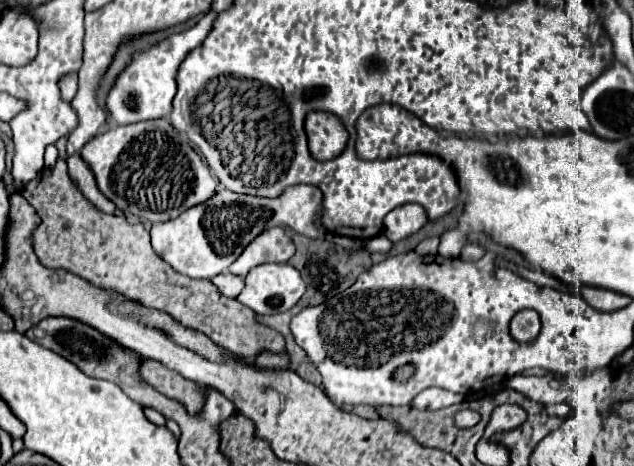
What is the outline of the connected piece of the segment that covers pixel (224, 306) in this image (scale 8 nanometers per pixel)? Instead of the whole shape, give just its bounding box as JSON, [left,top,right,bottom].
[21,160,285,358]

